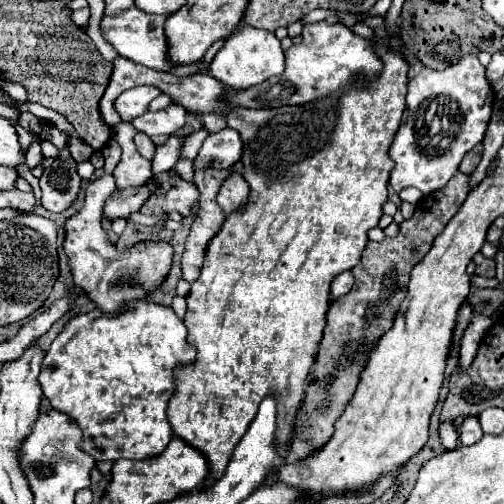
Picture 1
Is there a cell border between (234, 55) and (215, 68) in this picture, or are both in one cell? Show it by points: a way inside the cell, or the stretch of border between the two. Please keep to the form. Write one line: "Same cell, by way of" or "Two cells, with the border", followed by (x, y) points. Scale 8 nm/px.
Same cell, by way of (224, 60)

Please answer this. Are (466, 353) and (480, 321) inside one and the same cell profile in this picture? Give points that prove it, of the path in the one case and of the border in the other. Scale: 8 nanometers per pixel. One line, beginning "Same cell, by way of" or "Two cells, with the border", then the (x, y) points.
Same cell, by way of (469, 337)

